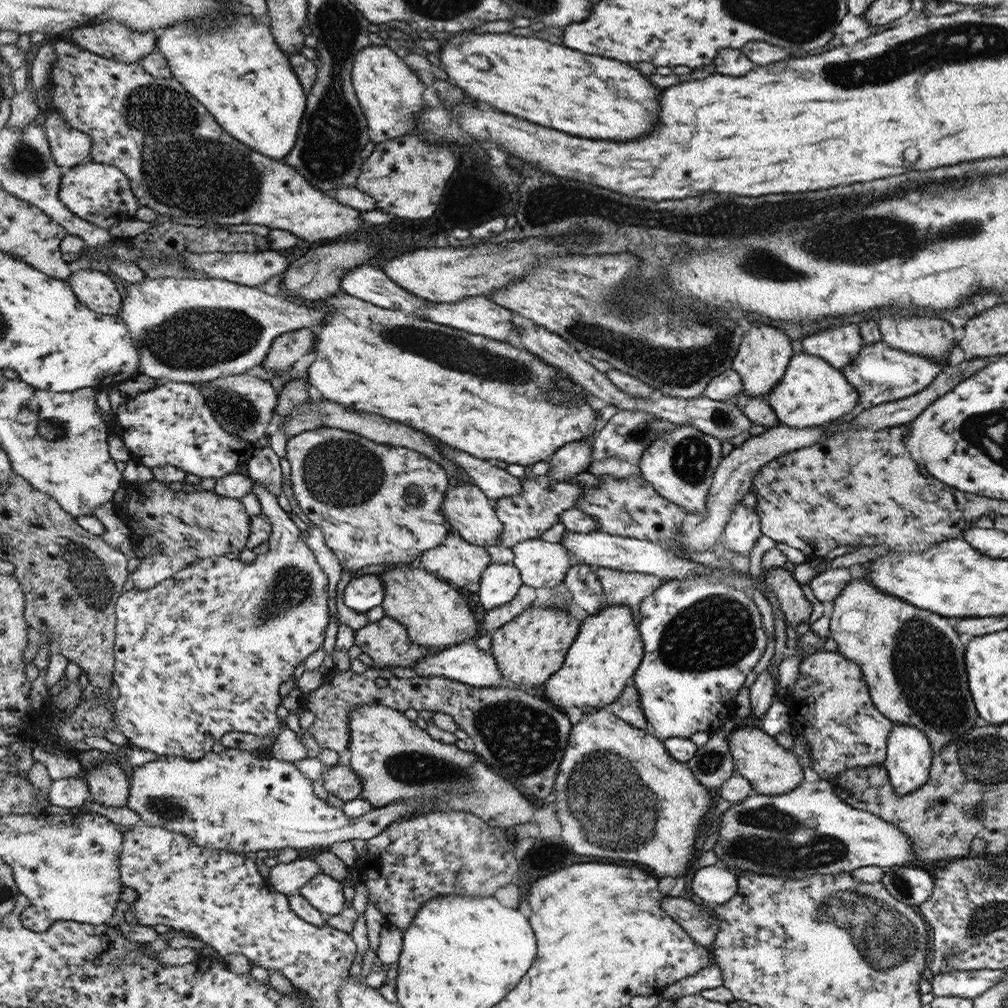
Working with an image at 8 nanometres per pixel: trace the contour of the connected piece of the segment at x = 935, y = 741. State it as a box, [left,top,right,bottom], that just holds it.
[829,577,978,753]

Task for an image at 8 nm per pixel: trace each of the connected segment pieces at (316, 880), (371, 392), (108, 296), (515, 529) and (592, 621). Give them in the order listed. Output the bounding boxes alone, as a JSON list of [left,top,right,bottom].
[[298,872,344,918],[294,292,602,467],[70,268,123,317],[493,475,584,549],[544,606,645,710]]

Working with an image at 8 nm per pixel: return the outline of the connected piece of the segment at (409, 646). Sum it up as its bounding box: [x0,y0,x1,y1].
[355,616,446,669]

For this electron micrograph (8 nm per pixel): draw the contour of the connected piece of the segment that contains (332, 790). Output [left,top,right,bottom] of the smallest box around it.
[321,763,363,802]

